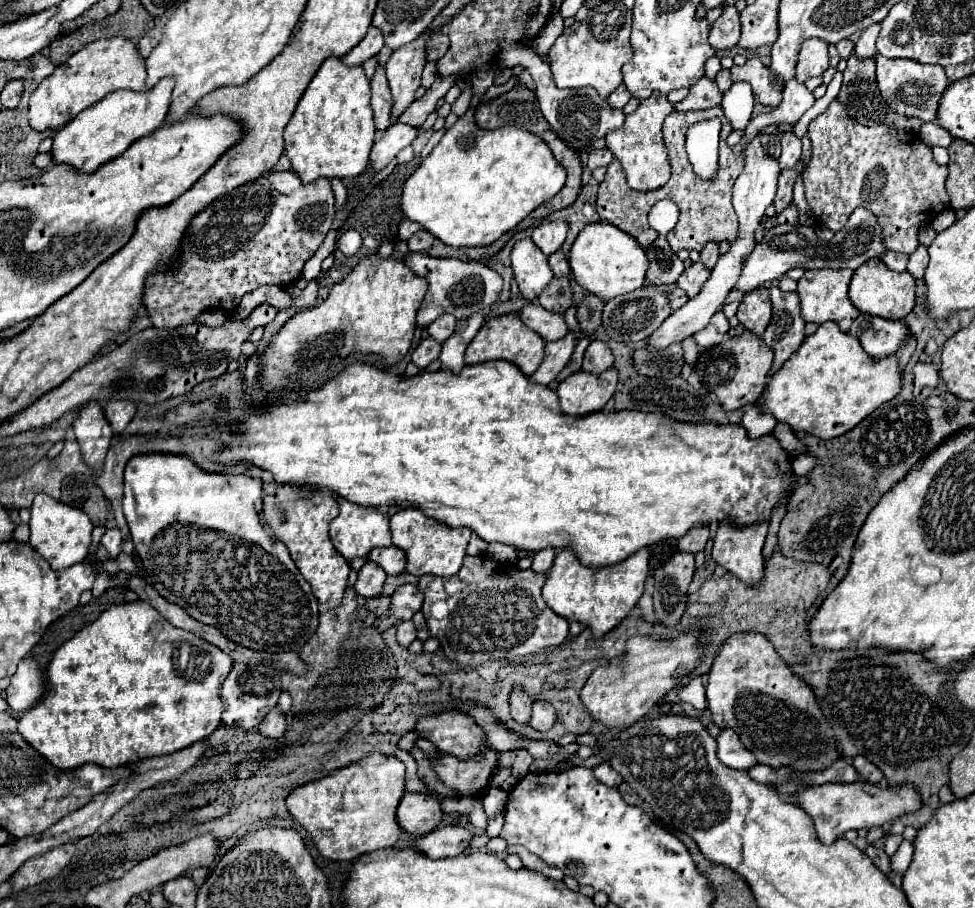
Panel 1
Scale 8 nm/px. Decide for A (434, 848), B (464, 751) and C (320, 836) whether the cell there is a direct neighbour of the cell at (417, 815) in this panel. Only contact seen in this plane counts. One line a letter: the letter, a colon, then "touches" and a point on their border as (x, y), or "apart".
A: touches (426, 833)
B: apart
C: touches (396, 813)

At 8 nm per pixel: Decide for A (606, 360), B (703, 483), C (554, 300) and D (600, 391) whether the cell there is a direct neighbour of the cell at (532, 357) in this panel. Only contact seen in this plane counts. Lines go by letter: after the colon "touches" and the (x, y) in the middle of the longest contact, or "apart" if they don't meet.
A: apart
B: touches (504, 360)
C: apart
D: apart

